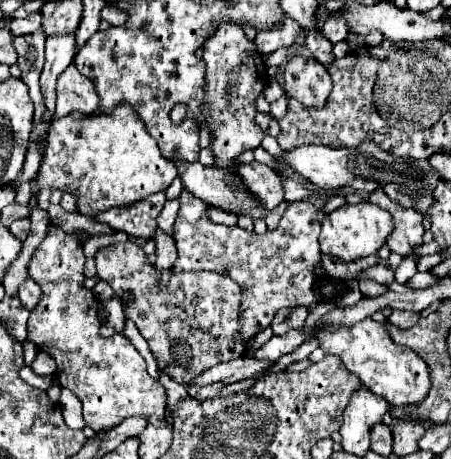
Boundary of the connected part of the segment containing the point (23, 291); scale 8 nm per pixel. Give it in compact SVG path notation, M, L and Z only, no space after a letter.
M30 277L18 287L18 299L26 309L34 309L34 305L40 301L40 289L38 285L34 285L34 281L30 281Z

